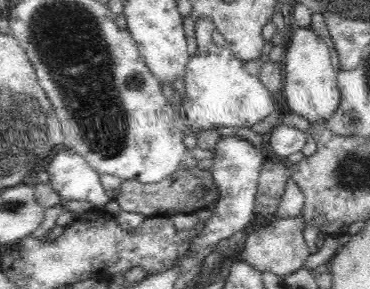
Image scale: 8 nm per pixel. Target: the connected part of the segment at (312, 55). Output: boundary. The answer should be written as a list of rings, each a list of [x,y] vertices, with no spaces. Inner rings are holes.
[[[293,26],[290,39],[284,46],[283,53],[283,95],[291,113],[297,113],[310,123],[327,121],[336,113],[341,101],[337,81],[337,70],[334,68],[329,46],[310,27]]]

